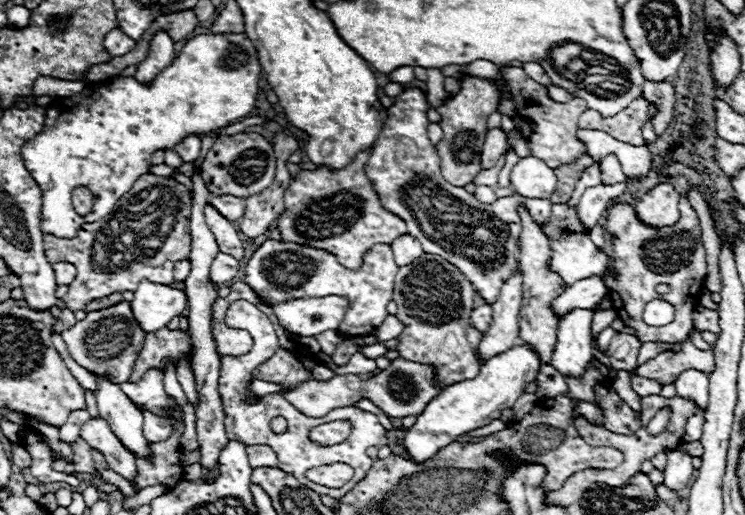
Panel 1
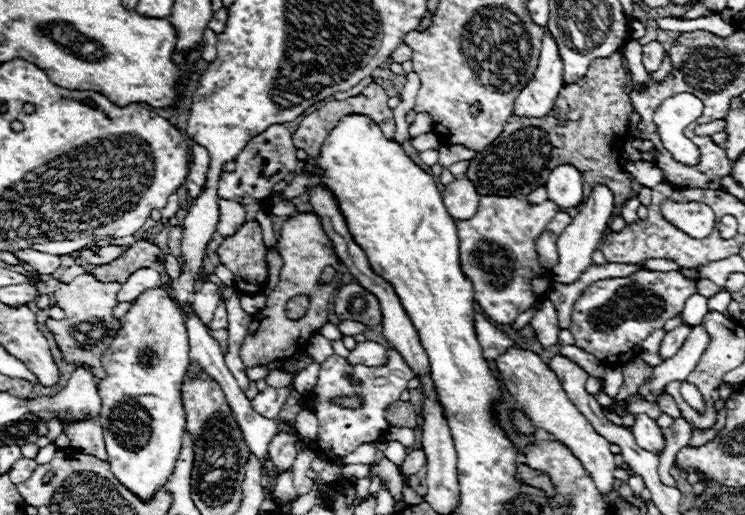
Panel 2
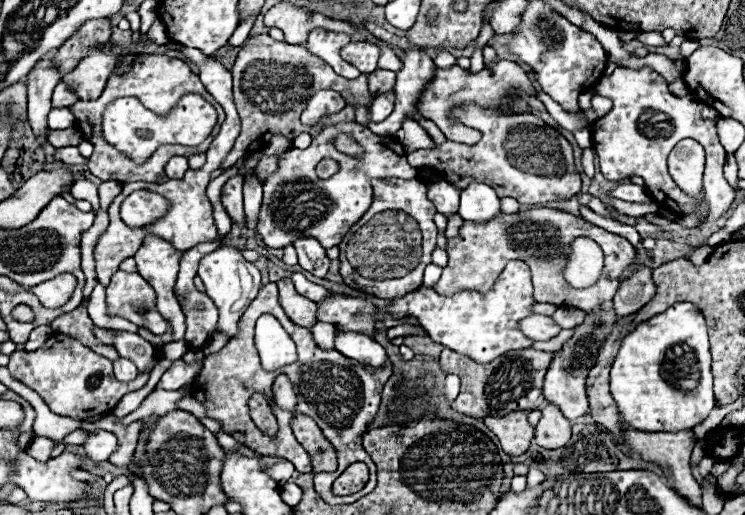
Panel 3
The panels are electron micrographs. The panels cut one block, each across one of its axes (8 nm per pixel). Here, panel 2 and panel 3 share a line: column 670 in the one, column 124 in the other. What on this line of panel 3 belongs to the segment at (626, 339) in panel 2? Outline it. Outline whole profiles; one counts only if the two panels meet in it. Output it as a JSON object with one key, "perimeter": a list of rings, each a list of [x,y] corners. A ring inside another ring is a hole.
{"perimeter":[[[118,270],[106,288],[106,302],[112,314],[148,328],[152,334],[164,334],[168,328],[154,308],[156,294],[150,292],[150,284],[138,272]]]}

